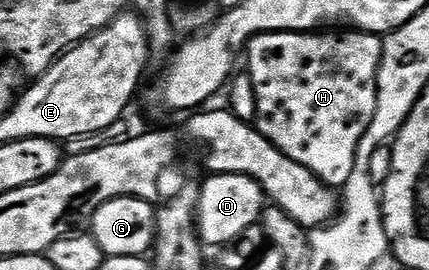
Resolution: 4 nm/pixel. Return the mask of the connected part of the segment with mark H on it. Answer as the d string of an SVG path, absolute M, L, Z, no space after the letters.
M303 31L300 33L258 33L244 50L245 68L256 91L256 128L288 159L308 167L331 187L348 183L356 163L356 151L378 102L378 68L382 58L383 38L361 31Z

